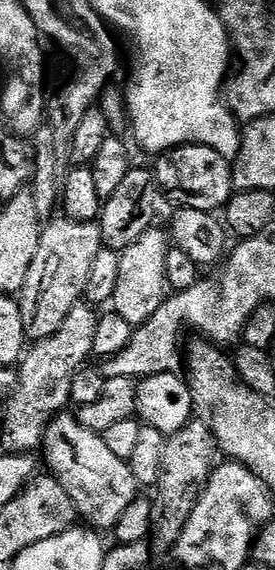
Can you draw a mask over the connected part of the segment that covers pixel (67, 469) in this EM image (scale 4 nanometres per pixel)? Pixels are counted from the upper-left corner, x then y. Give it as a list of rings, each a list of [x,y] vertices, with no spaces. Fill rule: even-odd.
[[[74,413],[56,414],[43,432],[41,458],[47,461],[50,477],[55,478],[69,492],[75,513],[88,527],[96,531],[114,531],[121,512],[135,502],[141,487],[133,476],[130,461],[116,454],[105,445],[102,434],[85,428]]]

